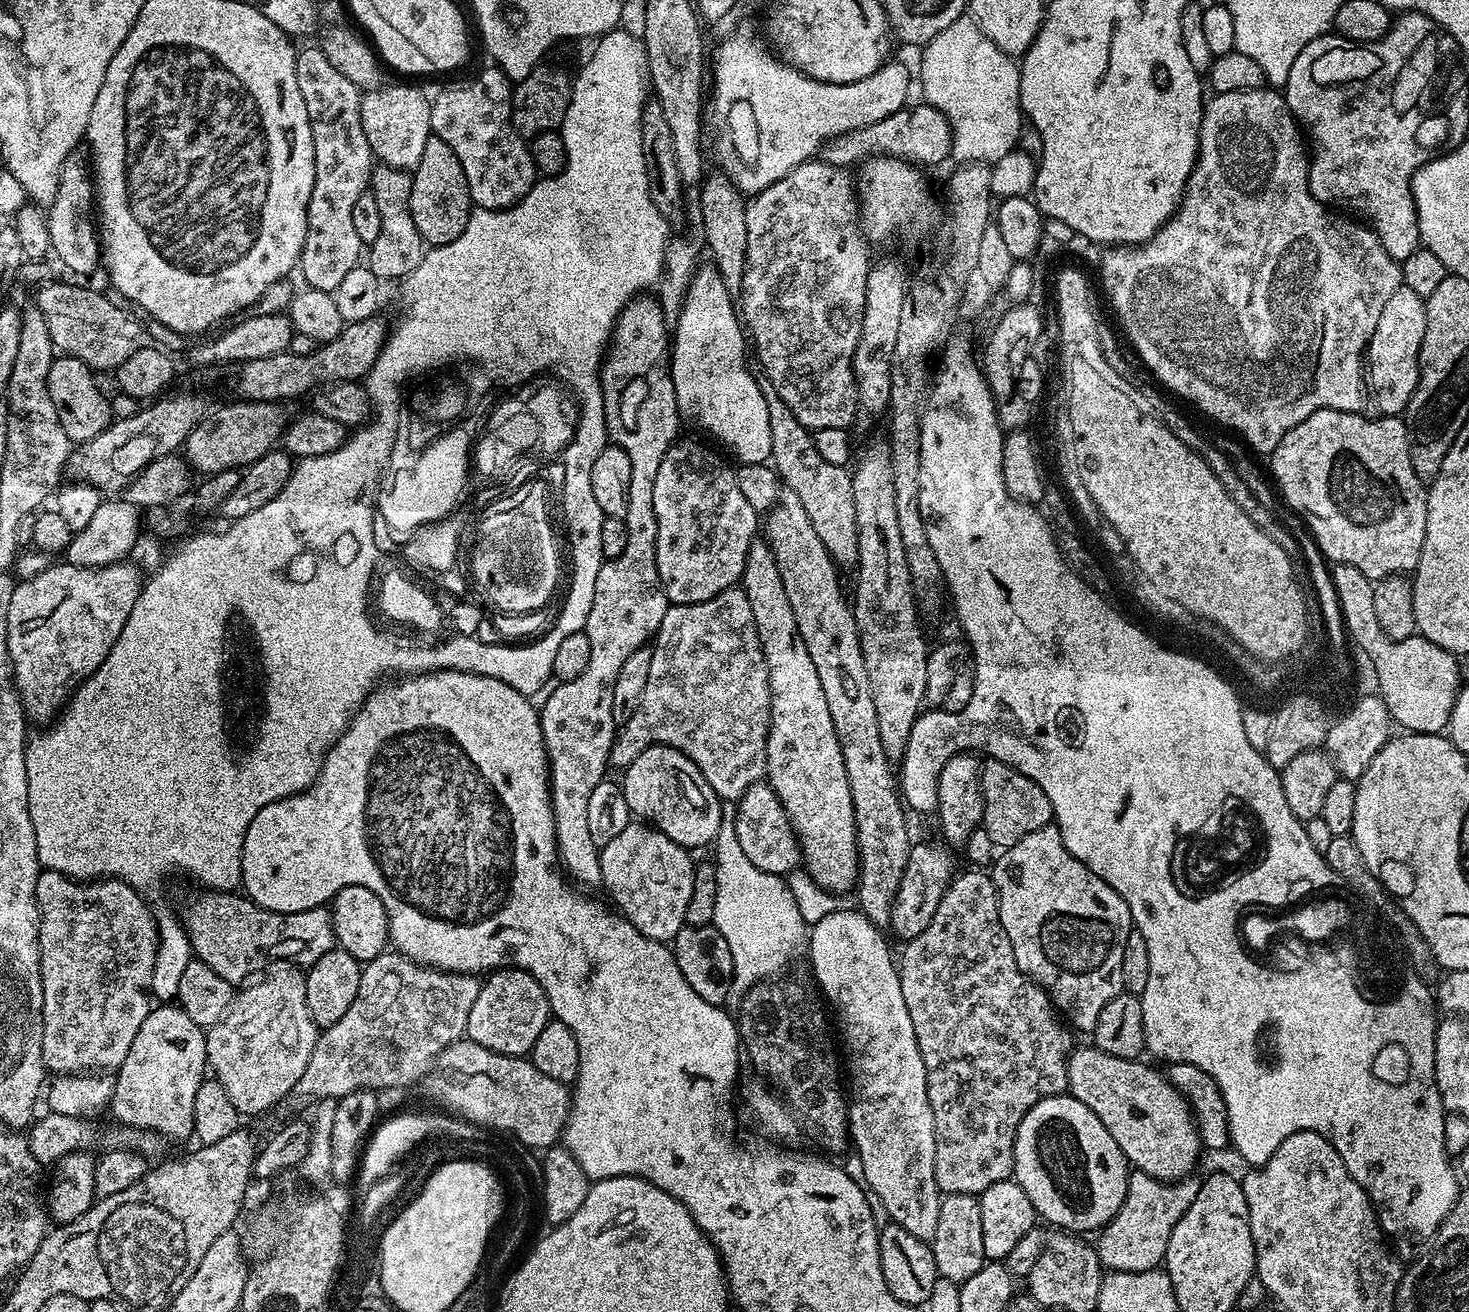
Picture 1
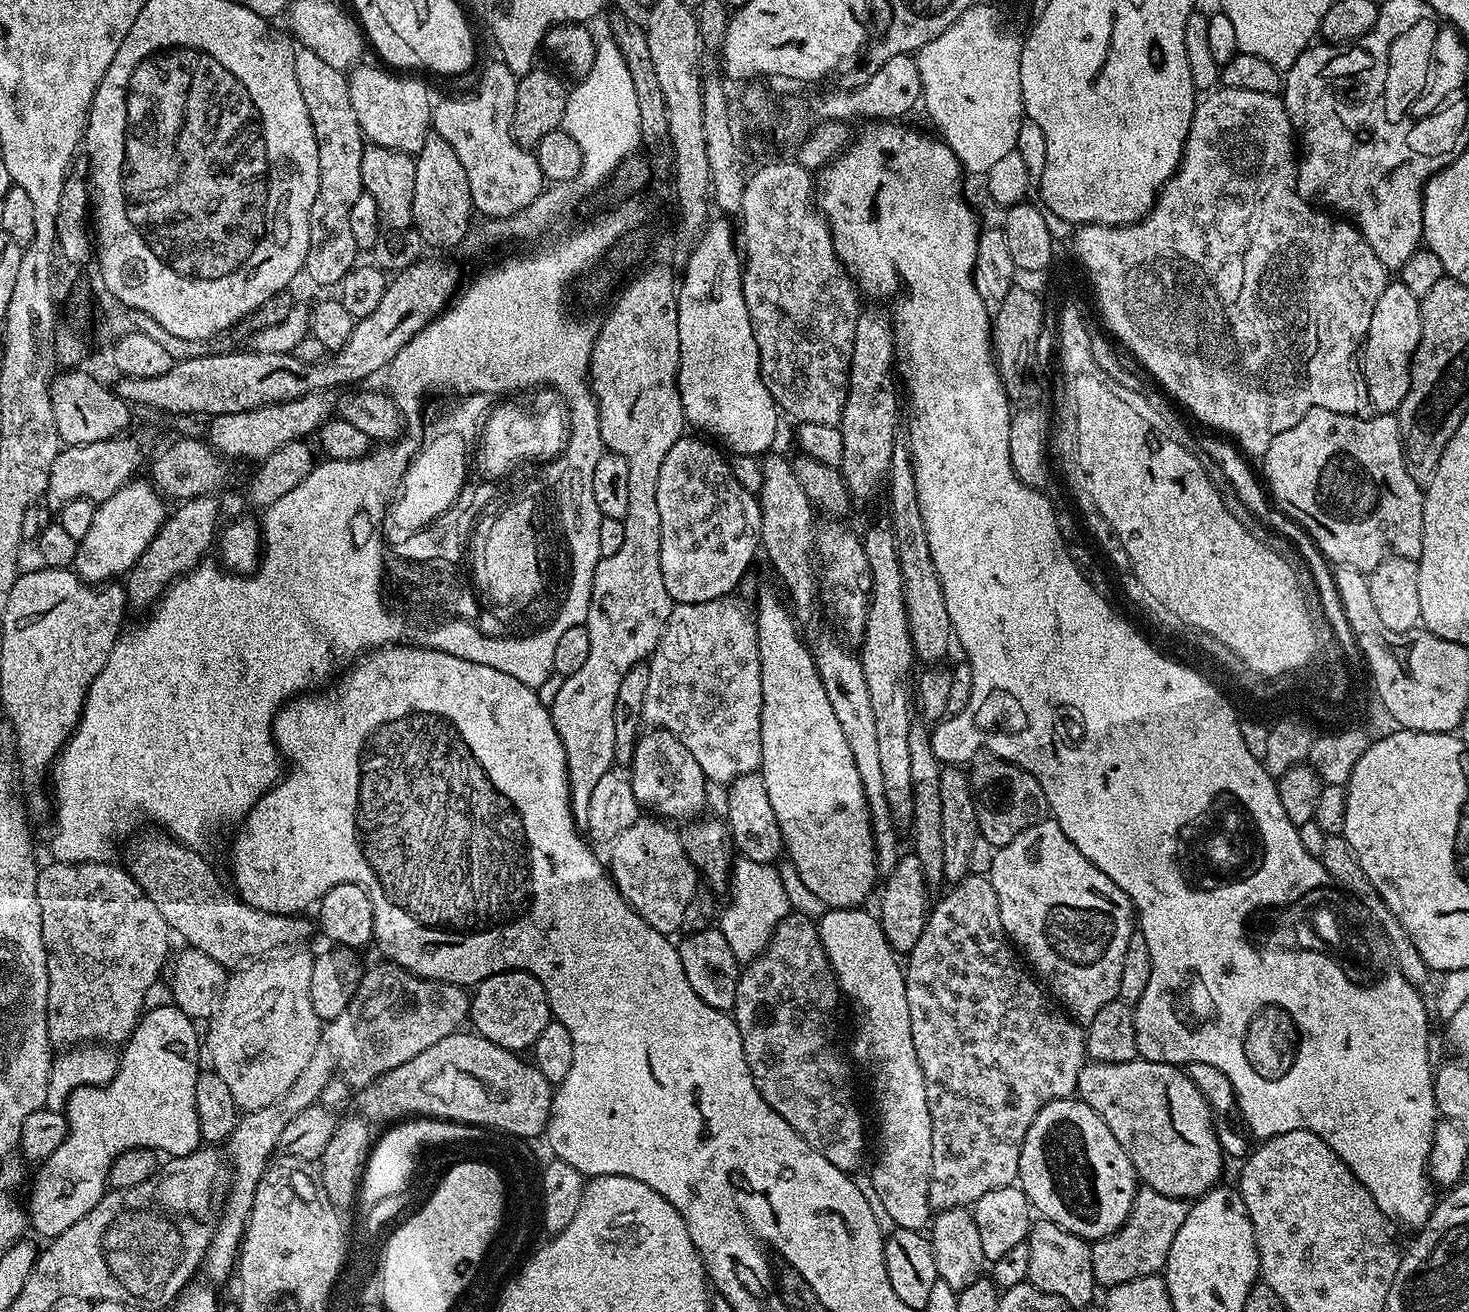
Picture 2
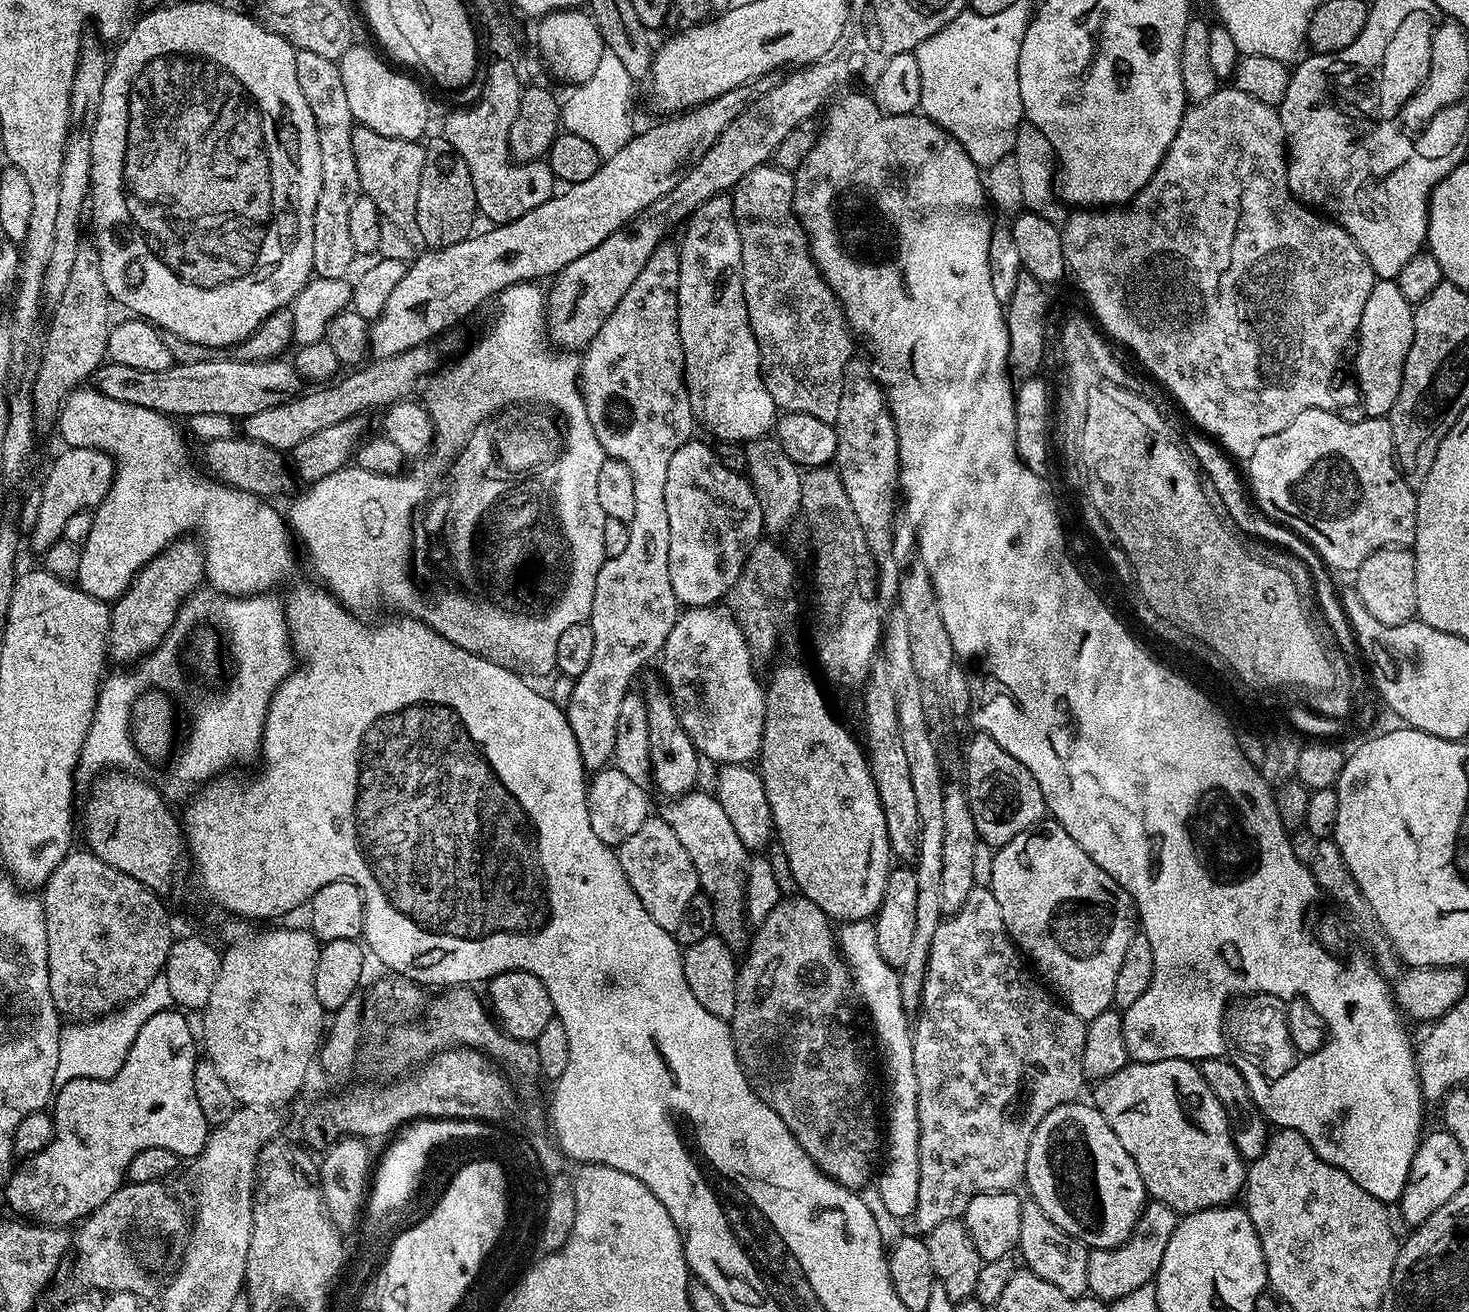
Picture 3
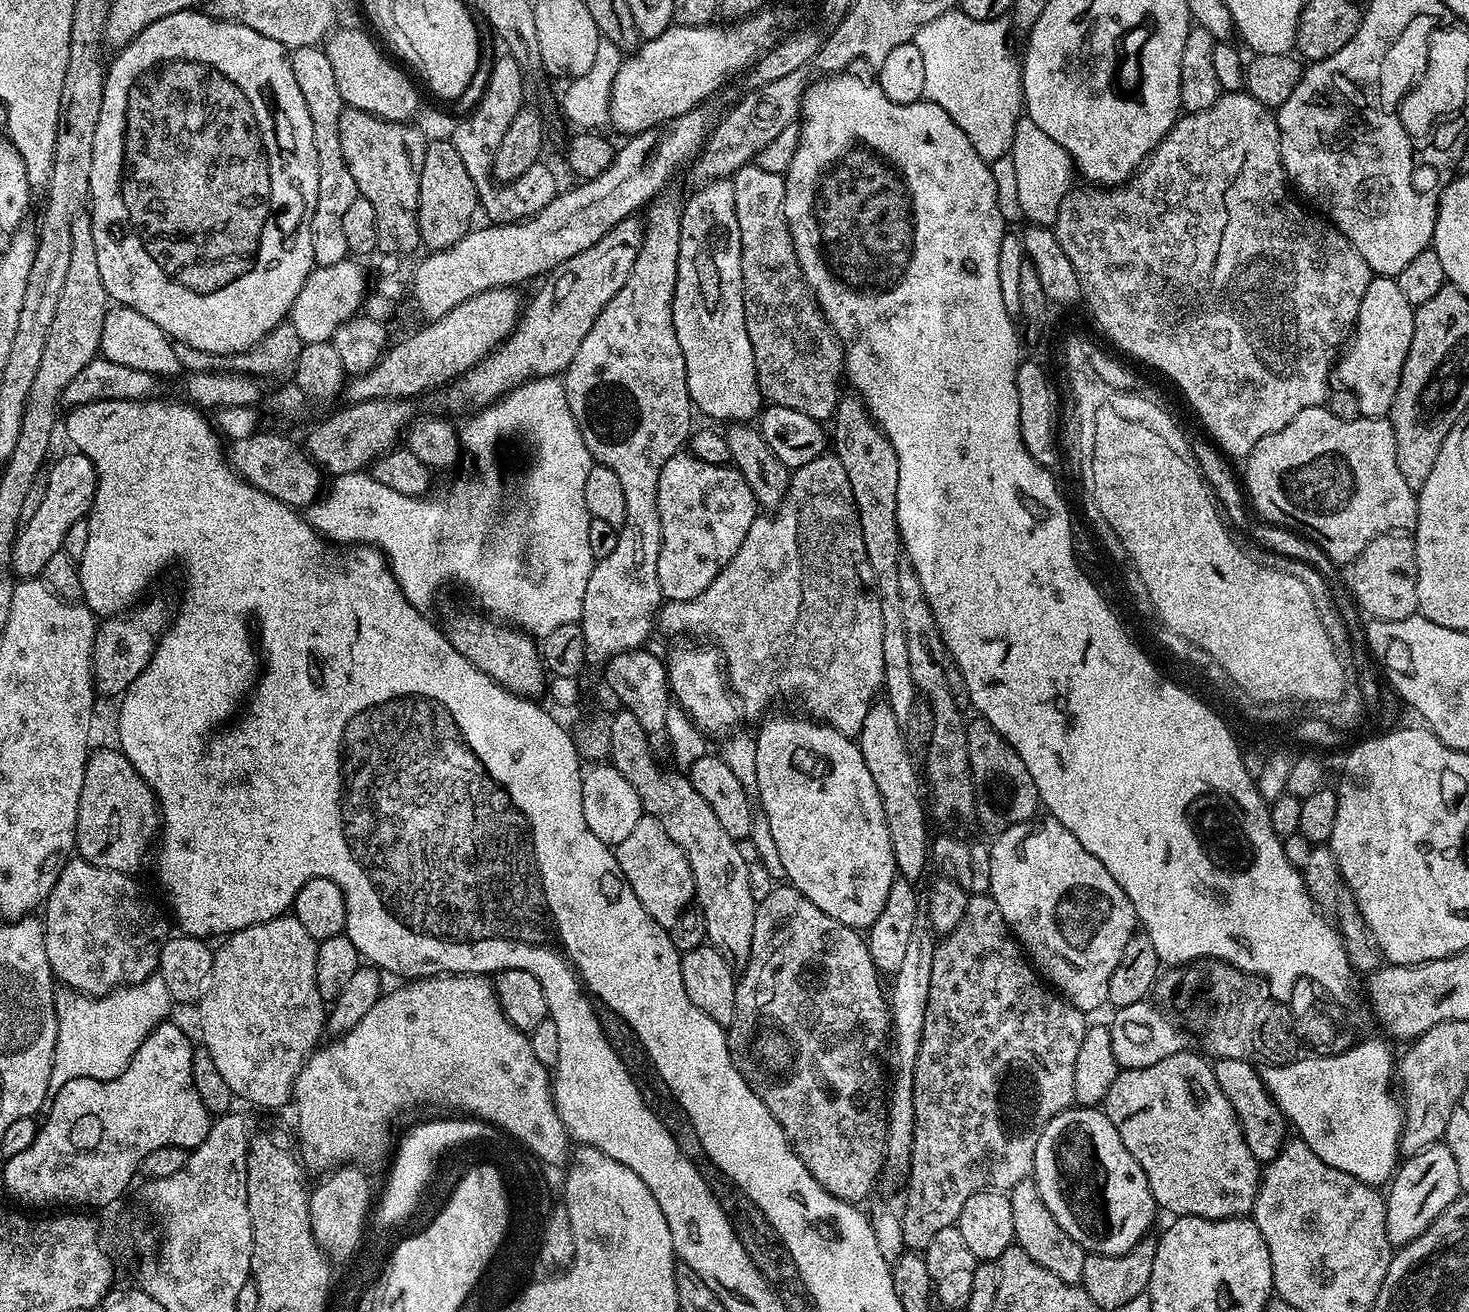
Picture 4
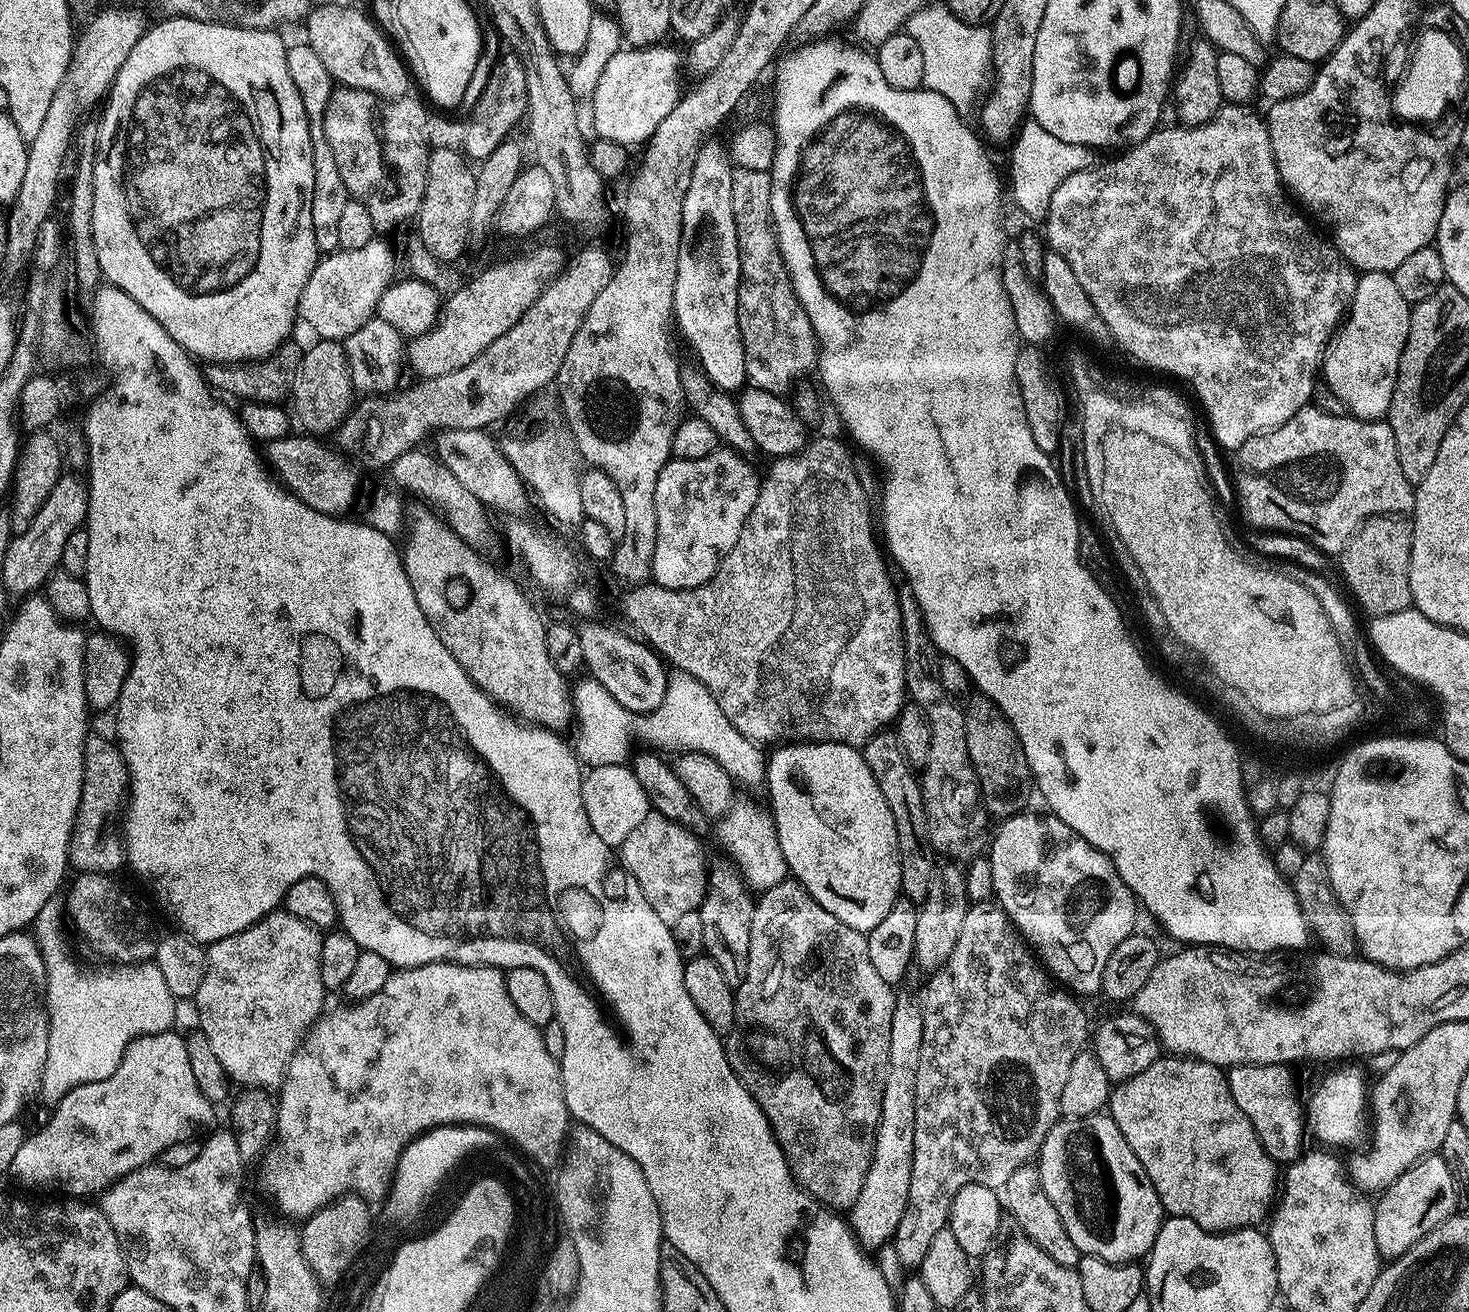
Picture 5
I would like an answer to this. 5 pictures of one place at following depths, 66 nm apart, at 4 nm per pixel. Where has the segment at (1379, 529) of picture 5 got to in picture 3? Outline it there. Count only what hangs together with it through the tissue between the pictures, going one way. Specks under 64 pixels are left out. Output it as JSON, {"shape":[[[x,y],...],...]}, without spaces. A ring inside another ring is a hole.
{"shape":[[[1393,546],[1378,550],[1366,562],[1362,562],[1360,568],[1356,569],[1354,579],[1356,579],[1354,584],[1360,593],[1362,602],[1366,602],[1370,614],[1374,614],[1374,618],[1378,618],[1378,622],[1382,622],[1391,628],[1399,628],[1407,625],[1416,616],[1416,607],[1418,606],[1418,574],[1416,573],[1416,553],[1411,547]]]}

